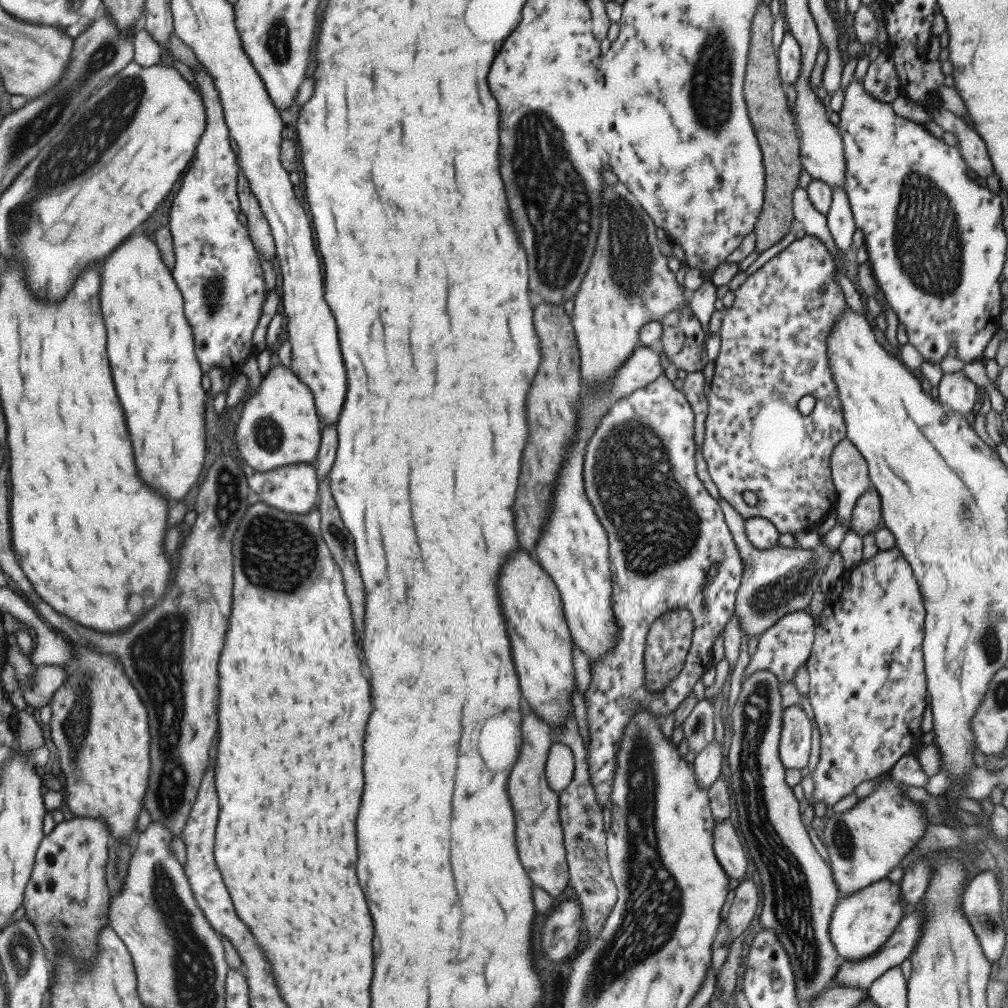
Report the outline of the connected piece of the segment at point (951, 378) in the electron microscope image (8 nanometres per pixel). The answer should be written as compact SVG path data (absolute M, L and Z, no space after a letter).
M962 370L943 373L937 384L937 400L951 412L971 418L971 407L976 398L976 384Z

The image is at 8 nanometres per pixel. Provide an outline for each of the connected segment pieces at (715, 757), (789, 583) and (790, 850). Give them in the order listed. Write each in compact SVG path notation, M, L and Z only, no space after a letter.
M710 740L695 755L692 762L695 781L701 789L709 789L721 772L721 745Z
M723 497L718 498L718 505L743 563L742 579L734 598L734 614L738 616L741 632L745 632L748 638L753 635L758 637L784 614L808 606L813 592L819 588L821 575L833 551L826 549L821 540L812 550L781 545L766 551L759 550L747 540L744 520L737 511Z
M760 669L741 682L741 691L731 709L731 727L727 766L729 766L729 790L732 807L737 811L737 824L747 854L757 870L761 882L761 908L759 922L764 929L775 933L777 940L787 953L793 974L796 996L810 1001L833 981L843 958L831 944L828 930L829 920L838 899L837 886L832 879L830 867L822 856L819 856L801 823L797 800L793 797L792 788L783 780L786 768L778 757L778 740L780 737L781 697L779 682L767 670Z

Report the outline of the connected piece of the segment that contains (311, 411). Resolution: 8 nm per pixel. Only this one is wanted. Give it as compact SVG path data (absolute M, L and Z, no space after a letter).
M281 364L270 366L259 386L245 397L233 434L233 446L238 450L240 460L257 472L273 471L295 463L313 464L320 445L320 418L315 412L312 392L289 368Z

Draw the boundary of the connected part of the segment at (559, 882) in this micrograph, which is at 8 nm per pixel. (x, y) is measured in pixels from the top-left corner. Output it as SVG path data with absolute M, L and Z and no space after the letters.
M521 704L521 710L521 746L518 750L518 757L509 771L506 788L513 809L516 851L521 866L525 869L532 884L542 888L547 894L555 898L568 885L568 866L562 841L562 828L558 817L558 793L548 788L544 773L546 758L553 740L547 723L539 720L533 712L529 712L525 704Z

